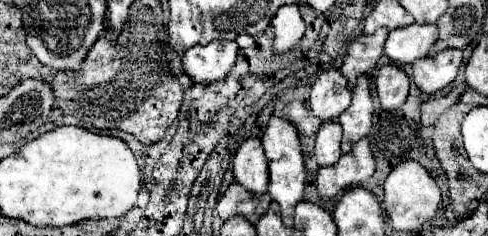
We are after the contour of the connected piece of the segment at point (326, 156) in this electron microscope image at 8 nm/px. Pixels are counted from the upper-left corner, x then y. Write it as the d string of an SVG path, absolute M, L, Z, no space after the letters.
M323 124L317 132L315 142L315 158L319 166L333 166L341 158L341 126L339 124Z

